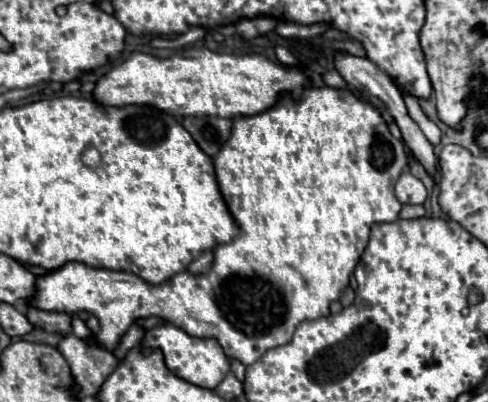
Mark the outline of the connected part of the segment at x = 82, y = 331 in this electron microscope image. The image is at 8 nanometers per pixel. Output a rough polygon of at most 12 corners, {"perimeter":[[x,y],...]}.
{"perimeter":[[72,315],[72,333],[80,339],[92,335],[78,315]]}

